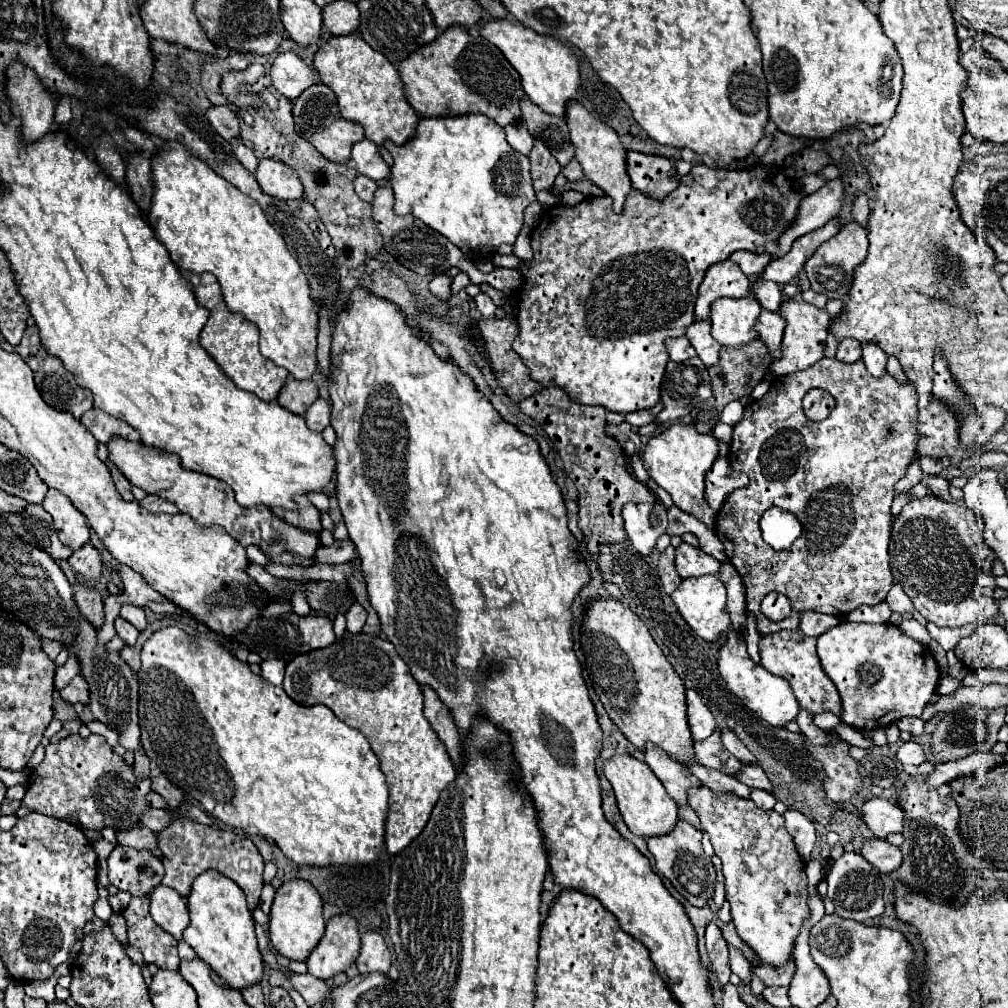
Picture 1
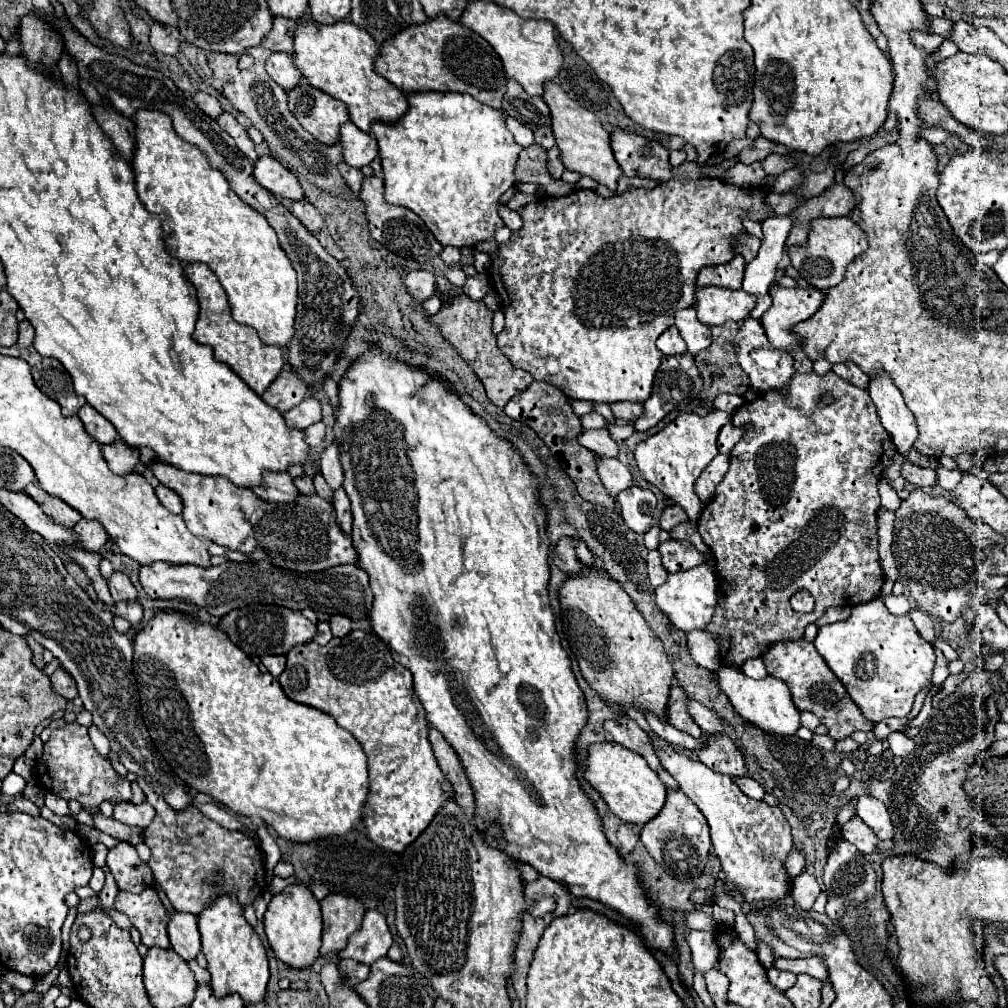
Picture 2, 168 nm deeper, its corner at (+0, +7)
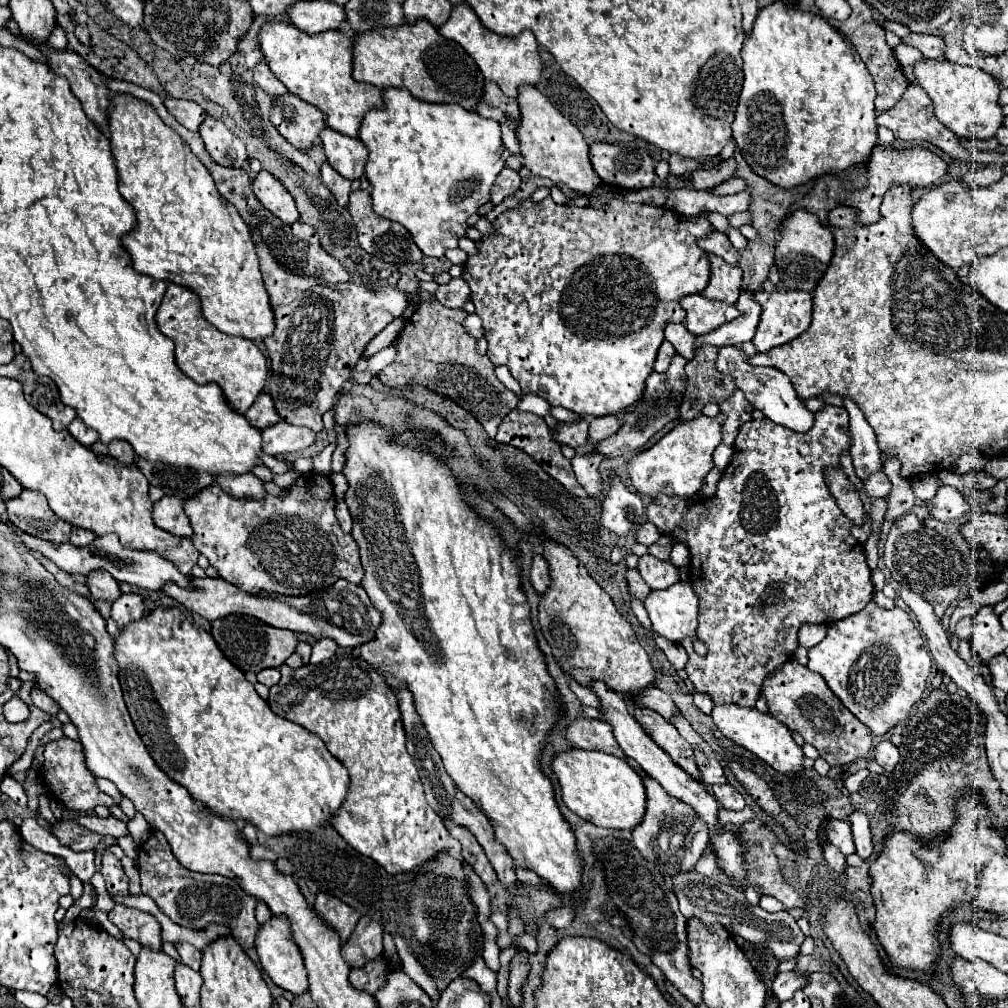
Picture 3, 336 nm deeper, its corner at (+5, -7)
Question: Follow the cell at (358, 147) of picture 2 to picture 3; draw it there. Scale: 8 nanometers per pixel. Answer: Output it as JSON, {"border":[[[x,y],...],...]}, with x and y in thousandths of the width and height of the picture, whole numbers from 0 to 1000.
{"border":[[[322,127],[318,131],[318,141],[322,147],[324,161],[344,179],[358,177],[362,173],[362,163],[366,157],[366,151],[362,143],[354,137],[344,137],[328,127]]]}

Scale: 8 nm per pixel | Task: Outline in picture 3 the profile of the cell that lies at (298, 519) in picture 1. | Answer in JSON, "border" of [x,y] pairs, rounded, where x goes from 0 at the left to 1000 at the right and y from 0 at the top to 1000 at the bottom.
{"border":[[[237,470],[237,472],[217,472],[215,480],[221,484],[221,488],[225,488],[231,494],[263,494],[265,486],[263,480],[253,472],[253,470]]]}

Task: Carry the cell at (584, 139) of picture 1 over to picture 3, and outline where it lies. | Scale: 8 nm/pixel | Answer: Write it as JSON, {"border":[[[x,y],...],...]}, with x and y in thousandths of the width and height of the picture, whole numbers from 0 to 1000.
{"border":[[[517,85],[515,87],[515,107],[517,107],[517,123],[513,127],[513,139],[517,141],[517,153],[521,157],[521,165],[537,177],[545,177],[549,181],[563,183],[566,188],[578,194],[586,194],[598,181],[590,173],[584,161],[584,143],[570,123],[566,123],[551,105],[531,87]]]}

